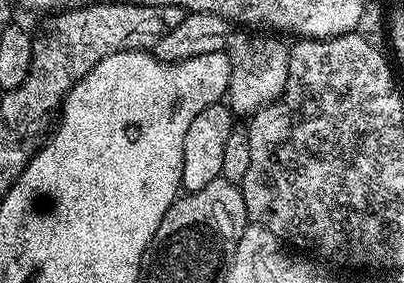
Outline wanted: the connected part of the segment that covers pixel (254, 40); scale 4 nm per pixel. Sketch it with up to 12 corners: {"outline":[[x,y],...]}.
{"outline":[[272,33],[230,43],[226,102],[251,116],[288,84],[289,44]]}

